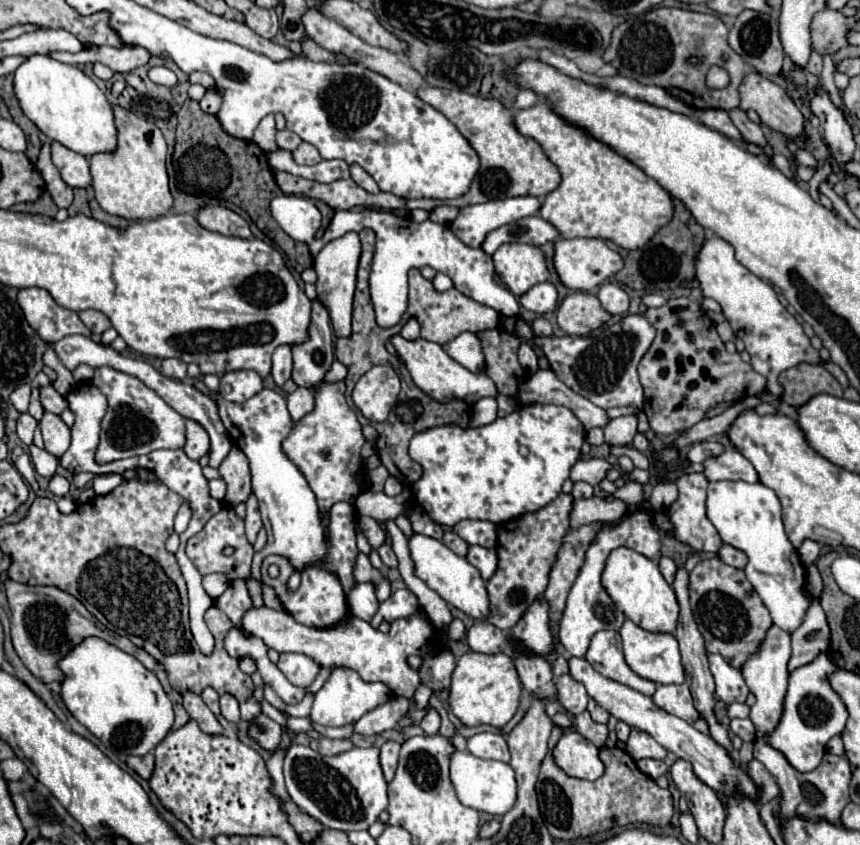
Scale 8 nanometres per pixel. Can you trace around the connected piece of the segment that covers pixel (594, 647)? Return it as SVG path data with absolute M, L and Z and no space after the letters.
M602 630L594 634L590 648L586 652L586 660L606 678L616 680L632 690L638 690L646 696L652 696L656 690L656 684L652 680L646 680L630 670L630 666L624 660L622 652L622 640L620 634L614 630Z

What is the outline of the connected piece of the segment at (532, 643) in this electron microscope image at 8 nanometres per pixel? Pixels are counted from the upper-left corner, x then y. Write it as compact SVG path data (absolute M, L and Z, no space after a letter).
M538 598L530 610L522 616L522 622L510 630L530 654L542 654L546 656L554 648L554 638L550 634L550 620L548 620L548 602L544 598Z

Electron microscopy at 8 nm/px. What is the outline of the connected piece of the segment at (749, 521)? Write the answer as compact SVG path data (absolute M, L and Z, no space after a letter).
M710 482L706 506L708 518L720 532L722 540L748 554L748 564L744 570L746 578L768 608L772 622L792 634L802 624L802 618L810 606L810 596L806 594L800 556L784 532L782 508L776 492L760 482Z

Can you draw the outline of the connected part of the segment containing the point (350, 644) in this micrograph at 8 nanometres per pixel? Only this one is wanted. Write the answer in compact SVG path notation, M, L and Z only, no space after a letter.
M262 606L260 610L258 608L248 610L244 614L242 624L248 632L262 638L268 648L274 648L278 652L306 654L316 664L326 668L334 668L334 666L352 668L362 676L362 680L386 682L386 686L390 686L394 694L406 698L412 698L412 694L420 686L420 676L406 664L406 658L410 654L422 656L428 650L432 650L430 640L434 638L434 626L424 618L422 612L416 612L408 618L394 620L390 624L388 634L382 634L378 628L372 628L370 622L356 616L348 616L346 620L328 628L314 628L314 626L308 628L298 624L288 612L278 612L266 606Z

